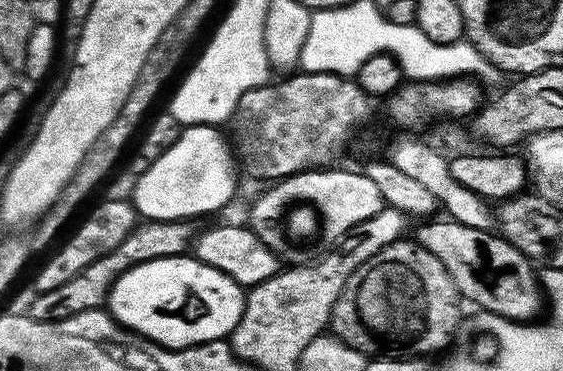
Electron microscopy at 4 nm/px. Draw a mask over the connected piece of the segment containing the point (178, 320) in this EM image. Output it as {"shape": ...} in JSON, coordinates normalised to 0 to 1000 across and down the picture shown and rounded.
{"shape":[[[341,687],[290,693],[242,714],[210,749],[192,784],[190,841],[211,876],[295,941],[339,941],[366,919],[403,911],[433,836],[435,782],[416,752],[371,714],[361,714]]]}

